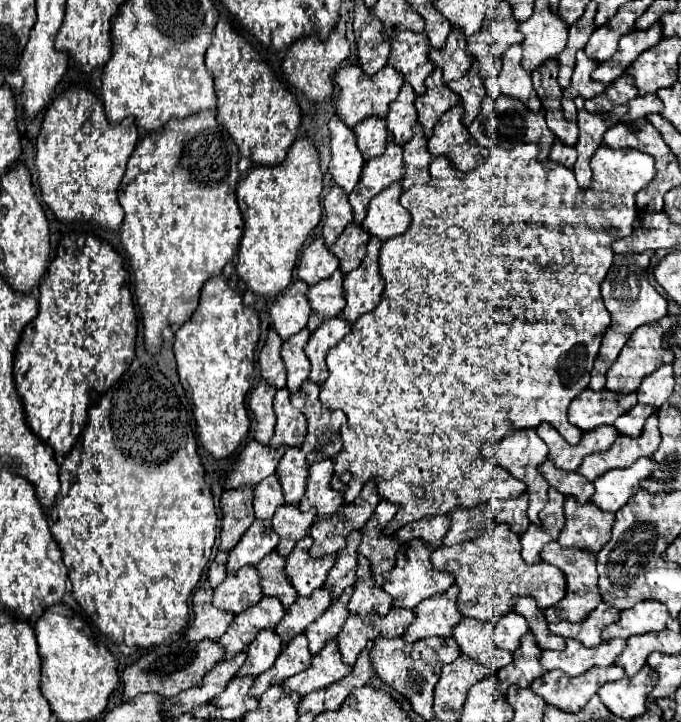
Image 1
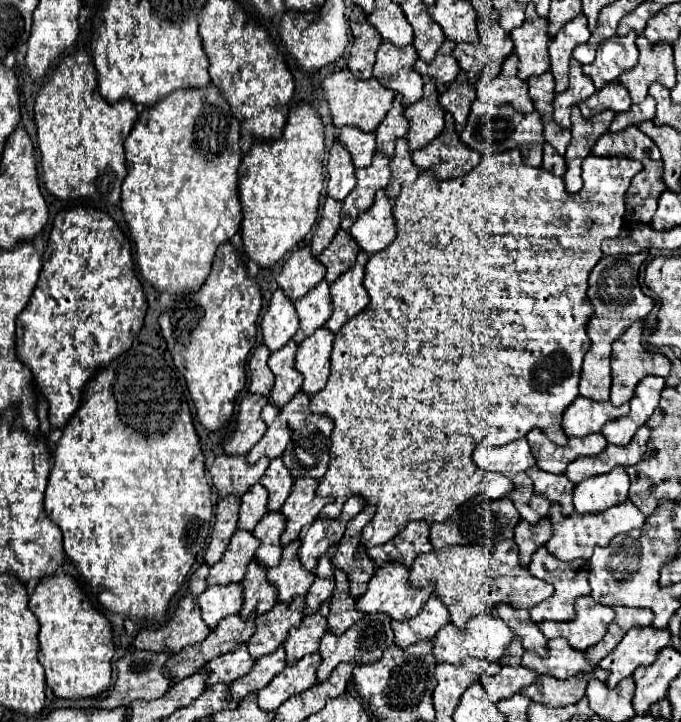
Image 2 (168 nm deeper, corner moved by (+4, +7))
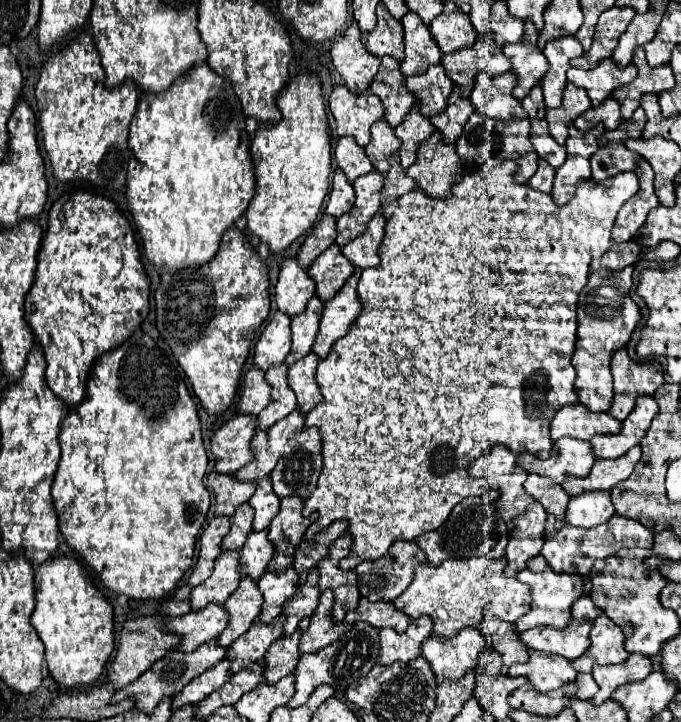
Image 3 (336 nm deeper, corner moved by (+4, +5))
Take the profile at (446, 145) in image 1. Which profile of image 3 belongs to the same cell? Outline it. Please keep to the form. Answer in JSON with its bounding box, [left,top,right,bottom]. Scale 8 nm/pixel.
[406,130,466,198]

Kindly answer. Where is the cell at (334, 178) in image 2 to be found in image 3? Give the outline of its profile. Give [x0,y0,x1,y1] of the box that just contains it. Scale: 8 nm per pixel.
[326,168,354,218]

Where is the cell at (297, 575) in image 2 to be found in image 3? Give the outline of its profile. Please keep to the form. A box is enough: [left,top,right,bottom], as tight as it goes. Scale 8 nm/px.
[258,566,298,624]

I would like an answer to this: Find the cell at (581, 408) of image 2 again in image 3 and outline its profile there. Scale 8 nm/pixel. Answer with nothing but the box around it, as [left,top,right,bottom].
[550,404,622,440]

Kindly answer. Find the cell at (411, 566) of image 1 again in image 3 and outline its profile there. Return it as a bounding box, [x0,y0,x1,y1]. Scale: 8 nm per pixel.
[354,598,410,632]

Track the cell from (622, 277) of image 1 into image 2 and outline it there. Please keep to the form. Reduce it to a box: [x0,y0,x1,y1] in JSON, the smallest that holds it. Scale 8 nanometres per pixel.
[580,252,654,402]

